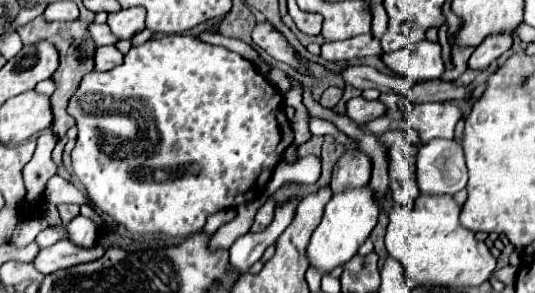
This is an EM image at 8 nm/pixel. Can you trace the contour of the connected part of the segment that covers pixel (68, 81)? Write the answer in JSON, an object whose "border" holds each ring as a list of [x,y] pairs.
{"border":[[[42,16],[28,22],[26,26],[18,28],[18,36],[22,38],[24,44],[36,44],[36,42],[42,42],[42,40],[48,40],[60,54],[60,66],[58,70],[52,74],[52,80],[56,84],[56,90],[54,94],[50,96],[50,104],[52,104],[52,114],[54,114],[54,120],[52,120],[52,126],[50,126],[50,132],[56,136],[56,138],[64,138],[66,136],[66,130],[70,126],[74,126],[74,118],[68,116],[66,112],[66,104],[68,104],[68,98],[74,94],[74,88],[78,88],[78,80],[86,74],[86,72],[92,72],[92,58],[94,58],[94,42],[90,40],[90,34],[86,32],[86,22],[82,20],[74,20],[74,22],[46,22]]]}

